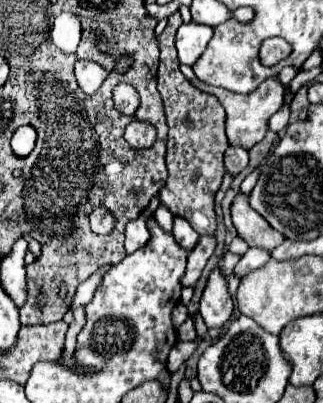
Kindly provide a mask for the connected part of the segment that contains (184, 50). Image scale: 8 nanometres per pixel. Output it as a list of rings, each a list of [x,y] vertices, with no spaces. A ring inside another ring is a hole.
[[[182,23],[176,33],[178,59],[184,65],[194,65],[212,39],[212,27],[198,23]]]

